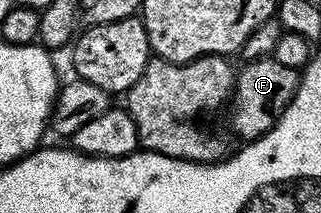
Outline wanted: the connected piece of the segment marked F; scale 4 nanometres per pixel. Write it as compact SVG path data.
M273 56L247 61L241 67L243 69L239 68L234 78L234 92L228 102L228 110L235 135L249 143L263 137L277 123L298 90L300 73L292 67L284 67L284 63L274 60Z

